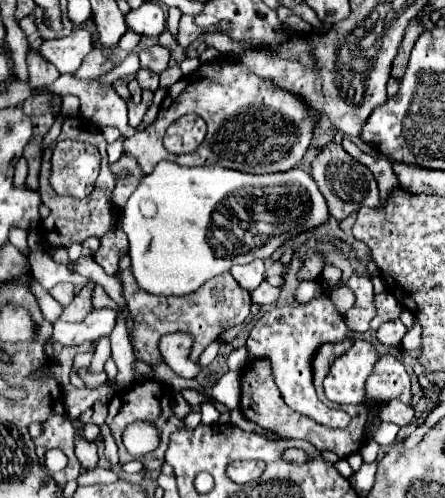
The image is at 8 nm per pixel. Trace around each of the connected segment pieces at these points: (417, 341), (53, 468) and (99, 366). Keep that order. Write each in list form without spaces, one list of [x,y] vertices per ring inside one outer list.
[[[415,319],[413,327],[407,331],[402,339],[402,348],[413,358],[421,355],[421,326]]]
[[[51,449],[45,454],[44,466],[51,473],[63,470],[67,463],[68,458],[60,449]]]
[[[101,337],[96,350],[94,352],[92,362],[88,367],[89,371],[92,373],[99,373],[104,371],[104,365],[107,359],[111,355],[111,347],[110,347],[110,340],[108,337]]]

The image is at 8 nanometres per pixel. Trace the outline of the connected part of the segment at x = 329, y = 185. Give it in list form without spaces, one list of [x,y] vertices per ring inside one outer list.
[[[330,142],[322,150],[322,154],[312,162],[312,176],[320,186],[320,192],[324,194],[330,212],[336,220],[344,220],[352,212],[358,212],[360,206],[372,206],[372,208],[380,206],[380,192],[374,174],[334,142]]]

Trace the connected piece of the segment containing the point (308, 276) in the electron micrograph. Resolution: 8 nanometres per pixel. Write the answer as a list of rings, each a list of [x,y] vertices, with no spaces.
[[[312,254],[304,260],[302,268],[298,270],[296,278],[302,282],[302,280],[320,280],[320,274],[322,274],[322,268],[324,268],[324,262],[326,258],[322,254]]]

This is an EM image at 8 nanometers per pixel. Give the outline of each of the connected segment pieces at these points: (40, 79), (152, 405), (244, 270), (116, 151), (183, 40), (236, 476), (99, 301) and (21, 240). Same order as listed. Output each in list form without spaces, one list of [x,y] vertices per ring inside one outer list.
[[[28,50],[28,70],[30,70],[30,86],[34,88],[34,92],[38,92],[40,88],[48,88],[60,76],[56,66],[44,62],[42,58],[36,58],[36,50]]]
[[[142,380],[140,384],[134,384],[134,386],[128,388],[126,392],[114,394],[112,400],[110,400],[110,404],[108,404],[108,410],[110,410],[110,412],[108,412],[106,424],[108,424],[112,436],[114,436],[114,440],[116,440],[116,444],[118,444],[118,454],[120,454],[120,462],[122,462],[122,464],[126,464],[126,462],[132,460],[132,456],[126,452],[126,448],[124,448],[124,444],[122,444],[122,432],[124,432],[124,428],[126,428],[130,422],[134,422],[134,420],[152,420],[152,422],[162,430],[162,442],[160,442],[158,450],[146,454],[142,459],[145,468],[148,468],[148,470],[160,468],[165,462],[164,455],[166,448],[168,448],[170,434],[176,432],[176,430],[180,430],[180,428],[184,426],[182,420],[178,420],[178,418],[174,416],[174,412],[172,412],[170,394],[168,394],[156,380]]]
[[[258,258],[244,266],[232,266],[230,272],[240,282],[240,286],[244,286],[244,288],[248,288],[248,292],[252,292],[264,280],[264,260]]]
[[[120,136],[115,142],[108,144],[107,153],[109,162],[116,162],[122,156],[124,140],[125,139]]]
[[[184,14],[182,20],[180,20],[180,28],[178,28],[178,46],[180,46],[180,48],[190,46],[202,32],[205,33],[205,30],[199,26],[194,26],[192,18],[188,18],[188,16]]]
[[[244,460],[244,462],[232,462],[228,466],[228,476],[234,480],[234,482],[250,482],[254,478],[260,478],[262,472],[264,472],[266,464],[262,460]]]
[[[97,285],[93,290],[92,304],[95,309],[107,307],[114,309],[117,315],[120,313],[118,305],[113,300],[109,301],[108,295],[100,285]]]
[[[12,230],[10,242],[12,242],[20,252],[28,252],[28,242],[26,242],[26,232],[24,232],[24,230]]]

